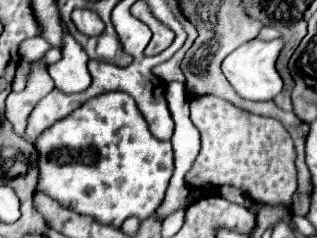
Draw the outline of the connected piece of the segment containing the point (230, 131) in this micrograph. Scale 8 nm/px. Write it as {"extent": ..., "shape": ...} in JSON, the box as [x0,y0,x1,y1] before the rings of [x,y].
{"extent":[186,96,296,204],"shape":[[[202,96],[192,100],[190,118],[198,124],[202,136],[200,154],[192,170],[186,174],[186,184],[190,188],[208,184],[220,188],[228,184],[244,190],[260,202],[292,204],[292,194],[296,192],[296,150],[280,120],[240,110],[232,102],[218,96]]]}

